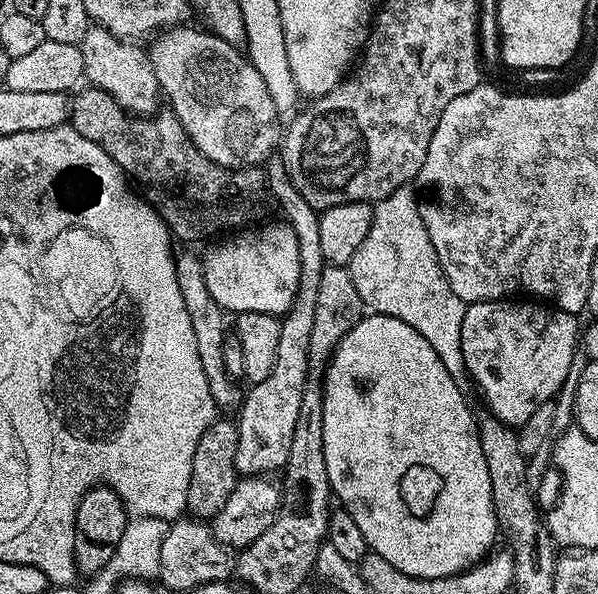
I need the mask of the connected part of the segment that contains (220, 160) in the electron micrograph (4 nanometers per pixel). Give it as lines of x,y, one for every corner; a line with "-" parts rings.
190,25
168,27
150,43
148,54
157,82
171,112
181,121
186,134
207,159
227,169
255,168
266,163
281,140
279,115
273,98
261,74
253,68
250,59
238,48
221,40
208,30
189,28

